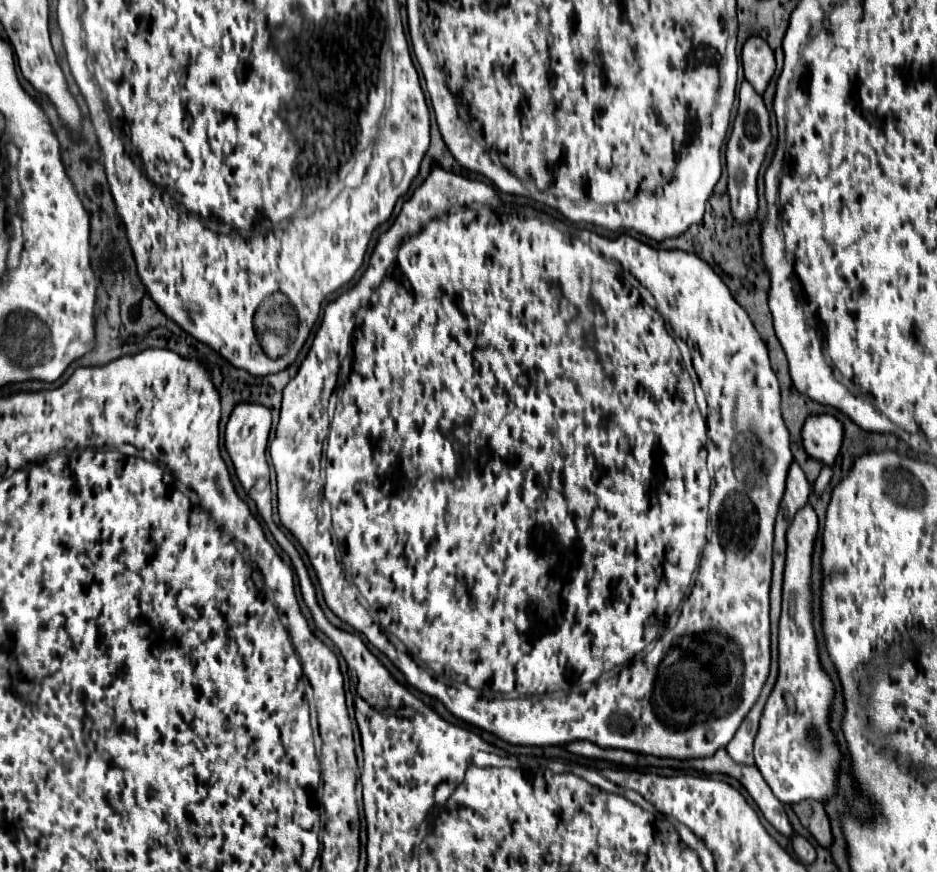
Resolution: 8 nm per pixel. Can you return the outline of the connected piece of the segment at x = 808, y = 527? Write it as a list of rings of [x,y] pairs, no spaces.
[[[810,506],[798,510],[798,516],[794,516],[790,528],[786,530],[786,568],[784,568],[784,584],[782,584],[782,616],[780,616],[780,630],[778,630],[778,678],[770,698],[766,700],[758,736],[754,738],[756,766],[762,772],[768,786],[772,788],[774,796],[782,804],[798,804],[802,800],[820,800],[820,802],[830,800],[836,788],[834,782],[836,782],[836,772],[840,762],[840,752],[838,752],[834,734],[830,732],[826,724],[834,686],[818,662],[816,636],[812,632],[810,560],[812,560],[816,530],[818,530],[818,518]]]

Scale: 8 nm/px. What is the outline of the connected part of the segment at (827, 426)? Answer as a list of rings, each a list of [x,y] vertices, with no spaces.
[[[810,416],[802,426],[802,446],[810,458],[832,466],[842,446],[842,434],[842,424],[834,416]]]

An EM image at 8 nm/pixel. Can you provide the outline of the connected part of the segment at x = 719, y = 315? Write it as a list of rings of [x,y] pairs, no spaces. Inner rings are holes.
[[[432,168],[432,172],[430,172],[430,176],[428,176],[428,178],[426,178],[426,180],[424,180],[424,182],[422,182],[422,184],[420,184],[420,186],[418,186],[418,188],[416,188],[416,192],[414,192],[414,194],[412,194],[412,198],[410,198],[410,200],[406,200],[406,201],[405,201],[405,203],[404,203],[404,204],[403,204],[403,206],[402,206],[402,209],[401,209],[401,212],[400,212],[400,214],[399,214],[399,215],[398,215],[398,218],[396,218],[396,219],[395,219],[395,220],[396,220],[396,221],[394,221],[394,223],[393,223],[393,224],[392,224],[392,228],[390,228],[390,230],[388,230],[388,232],[385,232],[385,233],[383,233],[383,234],[382,234],[382,235],[381,235],[381,236],[380,236],[380,237],[379,237],[379,239],[378,239],[378,244],[376,244],[376,246],[375,246],[375,248],[374,248],[374,252],[372,252],[372,256],[370,256],[370,264],[368,264],[368,270],[366,270],[366,272],[364,272],[364,276],[362,276],[362,278],[360,278],[360,282],[358,282],[358,284],[356,284],[356,286],[354,286],[354,288],[356,288],[356,290],[354,290],[354,288],[352,288],[352,290],[348,290],[348,292],[344,292],[344,294],[342,294],[342,296],[340,296],[340,298],[336,298],[336,300],[334,300],[334,302],[330,302],[330,304],[328,304],[328,306],[326,306],[326,308],[324,308],[324,318],[322,318],[322,324],[320,324],[320,328],[318,328],[318,334],[316,334],[316,336],[318,336],[318,342],[316,342],[316,336],[314,336],[314,342],[312,342],[312,348],[310,348],[310,352],[308,352],[308,356],[306,356],[306,360],[304,360],[304,362],[302,362],[302,366],[300,366],[300,370],[298,370],[298,374],[296,374],[296,378],[292,378],[292,380],[290,380],[290,382],[288,382],[288,386],[286,386],[286,388],[284,388],[284,400],[282,400],[282,410],[280,410],[280,422],[278,422],[278,430],[276,430],[276,438],[274,438],[274,440],[272,440],[272,444],[270,444],[270,458],[272,458],[272,464],[274,464],[274,470],[276,470],[276,478],[278,478],[278,514],[280,514],[280,522],[282,522],[282,524],[284,524],[284,526],[286,526],[286,528],[288,528],[288,530],[290,530],[290,532],[292,532],[292,536],[294,536],[294,538],[296,538],[296,540],[298,540],[298,542],[300,542],[300,546],[302,546],[302,548],[304,548],[304,550],[306,550],[306,554],[308,554],[308,558],[310,558],[310,564],[312,564],[312,568],[314,568],[314,570],[316,570],[316,576],[318,576],[318,582],[320,582],[320,588],[322,588],[322,592],[324,592],[324,600],[326,600],[326,606],[328,606],[328,608],[330,608],[330,610],[332,610],[332,612],[334,612],[334,614],[336,614],[336,616],[338,616],[338,618],[340,618],[340,620],[342,620],[342,622],[346,622],[346,624],[350,624],[350,626],[352,626],[352,628],[354,628],[354,630],[358,630],[358,632],[360,632],[360,634],[364,634],[364,636],[366,636],[366,638],[368,638],[368,642],[370,642],[370,644],[372,644],[372,646],[376,646],[376,648],[378,648],[378,650],[380,650],[380,652],[384,652],[384,654],[386,654],[386,656],[388,656],[388,658],[390,658],[390,660],[392,660],[392,662],[394,662],[394,666],[396,666],[396,668],[398,668],[398,670],[400,670],[400,672],[402,672],[402,674],[404,674],[404,676],[406,676],[406,680],[408,680],[408,684],[410,684],[410,686],[414,686],[414,688],[418,688],[418,690],[420,690],[420,692],[424,692],[424,694],[428,694],[428,696],[434,696],[434,698],[438,698],[438,700],[440,700],[440,702],[442,702],[442,704],[444,704],[444,706],[446,706],[446,708],[448,708],[448,710],[450,710],[450,712],[452,712],[452,714],[454,714],[454,716],[456,716],[456,718],[460,718],[460,720],[464,720],[464,722],[468,722],[468,724],[472,724],[472,726],[476,726],[476,728],[480,728],[480,730],[486,730],[486,732],[490,732],[490,734],[494,734],[494,736],[498,736],[498,738],[502,738],[502,740],[506,740],[506,742],[508,742],[508,744],[514,744],[514,746],[540,746],[540,748],[544,748],[544,746],[562,746],[562,744],[568,744],[568,742],[574,742],[574,740],[590,740],[590,742],[592,742],[592,744],[598,744],[598,746],[600,746],[600,748],[622,748],[622,750],[628,750],[628,752],[638,752],[638,754],[650,754],[650,756],[656,756],[656,758],[676,758],[676,760],[690,760],[690,758],[702,758],[702,756],[712,756],[712,754],[714,754],[714,752],[716,752],[716,750],[718,750],[718,748],[724,748],[724,746],[726,746],[726,744],[728,744],[728,742],[730,742],[730,740],[732,740],[732,738],[734,738],[734,734],[736,734],[736,730],[738,730],[738,726],[740,726],[740,722],[742,722],[742,720],[744,720],[744,716],[746,716],[746,714],[748,714],[748,710],[750,710],[750,708],[752,708],[752,704],[754,704],[754,702],[756,702],[756,698],[758,698],[758,696],[760,696],[760,690],[762,690],[762,686],[764,686],[764,682],[766,682],[766,678],[768,678],[768,670],[770,670],[770,620],[768,620],[768,610],[770,610],[770,606],[768,606],[768,592],[770,592],[770,578],[772,578],[772,540],[774,540],[774,520],[776,520],[776,512],[778,512],[778,506],[780,506],[780,500],[782,500],[782,494],[784,494],[784,486],[786,486],[786,474],[788,474],[788,466],[790,466],[790,462],[792,462],[792,452],[790,452],[790,434],[788,434],[788,430],[786,430],[786,426],[784,426],[784,420],[782,420],[782,414],[780,414],[780,388],[778,388],[778,380],[776,380],[776,374],[774,374],[774,372],[772,372],[772,366],[770,366],[770,360],[768,360],[768,350],[766,350],[766,346],[764,346],[764,342],[762,342],[762,338],[760,338],[760,334],[758,334],[758,332],[756,332],[756,328],[754,328],[754,326],[752,326],[752,322],[750,322],[750,318],[748,318],[748,314],[746,314],[746,312],[744,312],[744,308],[742,308],[742,306],[740,306],[740,304],[738,304],[738,302],[736,302],[736,300],[734,300],[734,298],[732,298],[732,294],[730,294],[730,290],[728,290],[728,286],[726,286],[726,284],[724,284],[724,282],[722,282],[722,280],[720,280],[720,276],[718,276],[718,274],[716,274],[716,272],[714,272],[714,270],[712,270],[712,268],[710,268],[710,266],[708,266],[708,264],[706,264],[706,262],[704,262],[704,260],[702,260],[702,258],[698,258],[698,256],[696,256],[696,254],[688,254],[688,252],[685,252],[685,251],[682,251],[682,250],[664,250],[664,248],[660,248],[660,250],[654,250],[654,248],[650,248],[650,246],[648,246],[648,244],[642,244],[642,242],[638,242],[638,240],[634,240],[634,238],[632,238],[632,237],[631,237],[631,236],[629,236],[629,235],[625,235],[625,234],[624,234],[624,235],[621,235],[621,236],[620,236],[620,237],[618,237],[618,238],[616,238],[616,239],[609,239],[609,238],[608,238],[608,237],[605,237],[605,236],[602,236],[602,235],[598,235],[598,234],[596,234],[596,233],[593,233],[593,232],[590,232],[590,231],[588,231],[588,230],[579,230],[579,232],[577,232],[577,233],[574,233],[574,232],[573,232],[573,231],[571,231],[571,233],[569,233],[569,232],[567,232],[567,227],[564,227],[564,226],[562,226],[562,228],[561,228],[561,226],[560,226],[560,227],[559,227],[559,228],[558,228],[558,227],[557,227],[557,224],[558,224],[558,223],[561,223],[561,222],[559,222],[559,220],[556,220],[556,221],[554,221],[554,222],[552,222],[552,223],[545,223],[545,222],[543,222],[543,221],[542,221],[542,220],[541,220],[541,219],[540,219],[540,218],[538,218],[538,217],[525,217],[525,218],[516,218],[516,220],[514,220],[514,218],[510,218],[510,212],[508,212],[508,208],[506,208],[506,206],[504,206],[504,204],[502,204],[502,200],[500,200],[500,198],[498,198],[498,196],[496,196],[496,192],[494,192],[494,190],[492,190],[492,188],[488,188],[488,186],[484,186],[484,183],[481,183],[481,182],[478,182],[478,181],[475,181],[475,180],[469,180],[469,179],[467,179],[467,178],[465,178],[465,177],[463,177],[463,176],[461,176],[461,175],[458,175],[458,174],[454,174],[454,172],[449,172],[449,171],[445,171],[445,170],[442,170],[442,168]],[[334,386],[336,386],[336,388],[338,388],[338,404],[336,404],[336,412],[334,412],[334,418],[332,418],[332,424],[330,424],[330,422],[329,422],[329,420],[328,420],[328,416],[326,416],[326,408],[328,408],[328,398],[330,398],[330,394],[332,394],[332,390],[334,390]],[[326,436],[328,436],[328,439],[327,439],[327,446],[325,446],[325,448],[324,448],[324,455],[325,455],[325,457],[326,457],[326,458],[327,458],[327,464],[326,464],[326,468],[325,468],[325,472],[326,472],[326,478],[325,478],[325,477],[322,477],[322,471],[321,471],[321,465],[320,465],[320,459],[321,459],[321,453],[322,453],[322,444],[324,444],[324,440],[326,440]],[[732,494],[742,494],[742,496],[744,496],[744,494],[746,494],[746,496],[748,496],[748,500],[750,500],[750,502],[752,502],[752,506],[754,506],[754,514],[746,514],[746,518],[742,518],[742,520],[740,520],[740,518],[738,518],[738,520],[736,520],[736,518],[728,518],[728,512],[730,512],[730,496],[732,496]],[[709,522],[710,522],[710,526],[712,526],[712,532],[714,532],[714,528],[718,528],[718,532],[716,532],[716,531],[715,531],[715,532],[714,532],[714,536],[716,536],[716,538],[718,538],[718,540],[716,540],[716,542],[718,542],[718,544],[716,544],[716,546],[706,546],[706,538],[707,538],[707,543],[708,543],[708,541],[709,541],[709,540],[710,540],[710,539],[711,539],[711,536],[710,536],[710,535],[709,535],[709,534],[708,534],[708,532],[709,532],[709,531],[708,531],[708,525],[709,525]],[[337,549],[338,549],[338,551],[339,551],[339,552],[341,552],[341,553],[343,553],[343,552],[344,552],[344,554],[342,554],[342,563],[341,563],[341,564],[342,564],[342,565],[343,565],[343,569],[344,569],[344,570],[345,570],[345,571],[346,571],[346,572],[348,572],[348,574],[350,574],[350,576],[352,576],[352,580],[354,580],[354,582],[352,582],[352,580],[350,580],[350,576],[342,576],[342,566],[340,566],[340,564],[338,564],[338,559],[337,559],[337,556],[336,556],[336,551],[337,551]],[[360,594],[362,594],[362,596],[364,596],[364,598],[366,598],[366,602],[368,602],[368,604],[370,604],[370,608],[372,608],[372,610],[374,610],[374,614],[376,614],[376,616],[378,616],[378,620],[376,620],[376,618],[374,618],[374,614],[372,614],[372,612],[370,612],[370,610],[368,610],[368,608],[366,608],[366,606],[364,606],[364,604],[362,604],[362,602],[360,602],[360,598],[362,598],[362,596],[360,596]],[[664,626],[671,626],[671,628],[676,628],[676,630],[679,630],[679,631],[680,631],[680,634],[684,634],[684,635],[685,635],[685,634],[686,634],[686,635],[688,635],[688,636],[693,636],[693,635],[695,635],[695,634],[700,634],[700,632],[706,632],[706,631],[709,631],[709,630],[710,630],[710,628],[711,628],[711,630],[718,630],[718,632],[722,632],[722,634],[726,634],[726,636],[724,636],[724,638],[726,638],[726,640],[728,640],[728,638],[732,638],[732,640],[734,640],[734,642],[736,642],[736,644],[738,644],[738,646],[740,646],[740,650],[742,650],[742,662],[744,662],[744,664],[742,664],[742,672],[740,672],[740,676],[738,676],[738,678],[736,678],[736,682],[734,682],[734,688],[738,688],[738,702],[740,702],[740,704],[734,704],[734,708],[730,708],[730,712],[726,712],[726,714],[728,714],[728,716],[714,716],[714,708],[692,708],[692,712],[690,712],[690,714],[686,714],[686,718],[682,718],[682,720],[672,720],[672,722],[674,722],[674,724],[670,724],[670,722],[666,722],[666,720],[668,720],[668,718],[670,718],[670,716],[668,716],[668,712],[664,712],[664,708],[666,708],[666,704],[664,704],[664,706],[662,706],[662,704],[660,704],[660,696],[658,696],[658,692],[662,692],[662,684],[658,684],[658,664],[660,664],[660,662],[662,662],[662,660],[663,660],[663,658],[664,658],[664,656],[665,656],[665,655],[666,655],[666,660],[670,660],[670,662],[674,662],[674,658],[678,658],[678,656],[674,656],[674,648],[676,648],[676,646],[674,646],[674,640],[670,640],[670,642],[672,642],[672,646],[671,646],[671,643],[670,643],[670,642],[668,642],[668,641],[666,641],[666,640],[665,640],[665,639],[664,639],[664,638],[660,638],[660,639],[658,639],[658,636],[660,636],[660,628],[664,628]],[[612,648],[614,648],[614,650],[616,650],[616,652],[618,652],[618,648],[620,648],[620,656],[614,656],[614,658],[608,658],[608,654],[610,654],[610,650],[612,650]],[[414,658],[420,658],[420,662],[424,662],[424,664],[426,664],[426,666],[428,666],[428,670],[424,670],[424,668],[422,668],[422,666],[420,666],[420,664],[418,664],[418,662],[414,662]],[[578,684],[594,684],[594,686],[596,686],[596,688],[590,688],[590,690],[588,690],[588,692],[584,692],[584,694],[574,694],[574,692],[570,692],[570,690],[572,690],[572,688],[574,688],[574,686],[578,686]],[[552,692],[570,692],[570,694],[566,694],[566,696],[560,696],[560,698],[544,698],[544,694],[552,694]]]

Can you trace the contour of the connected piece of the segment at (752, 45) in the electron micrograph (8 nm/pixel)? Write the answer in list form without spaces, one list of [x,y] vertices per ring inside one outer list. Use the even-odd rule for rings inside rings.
[[[752,36],[746,40],[740,58],[742,58],[742,68],[744,68],[744,78],[754,86],[758,94],[764,94],[776,70],[774,52],[770,50],[770,46],[762,38]]]

